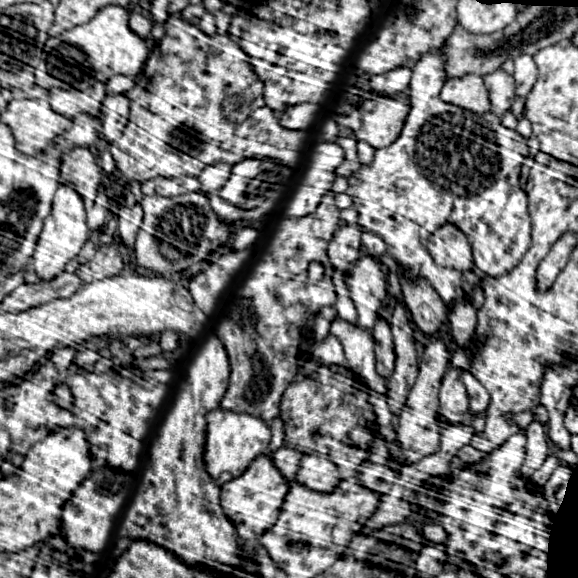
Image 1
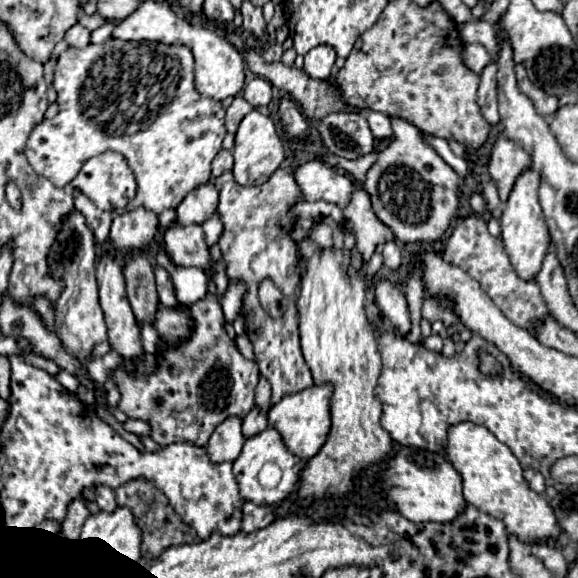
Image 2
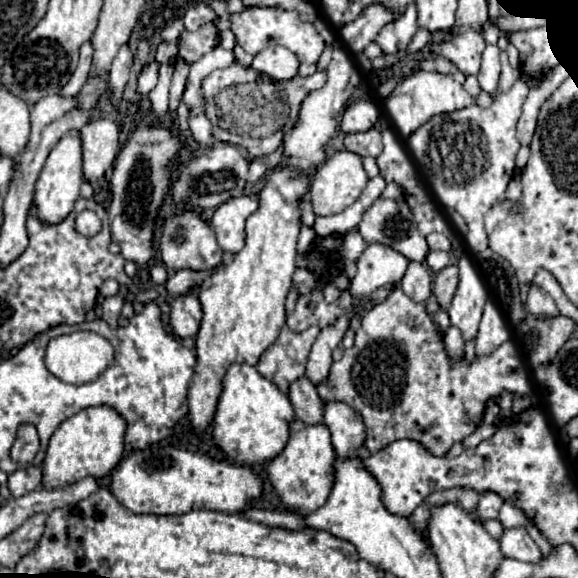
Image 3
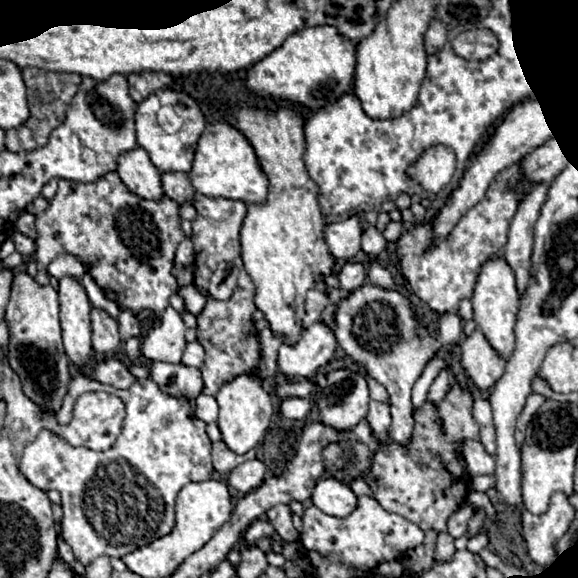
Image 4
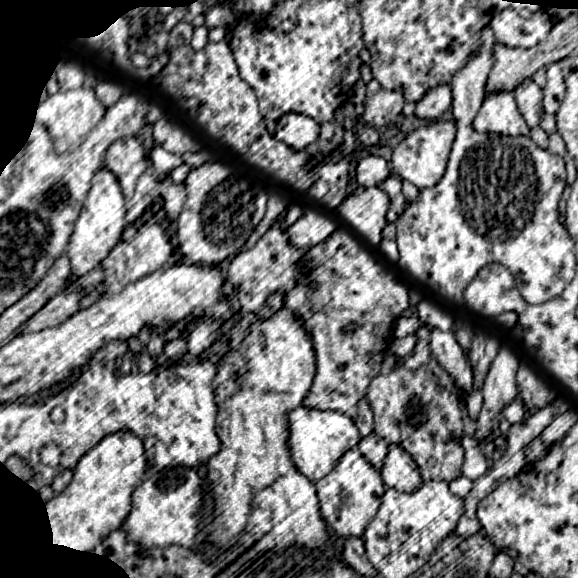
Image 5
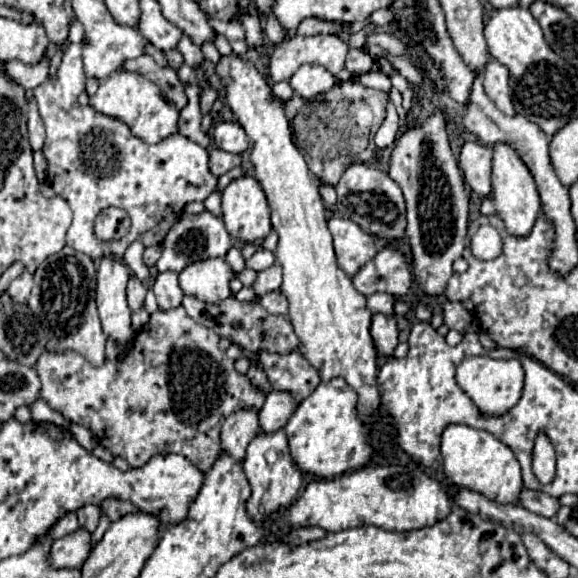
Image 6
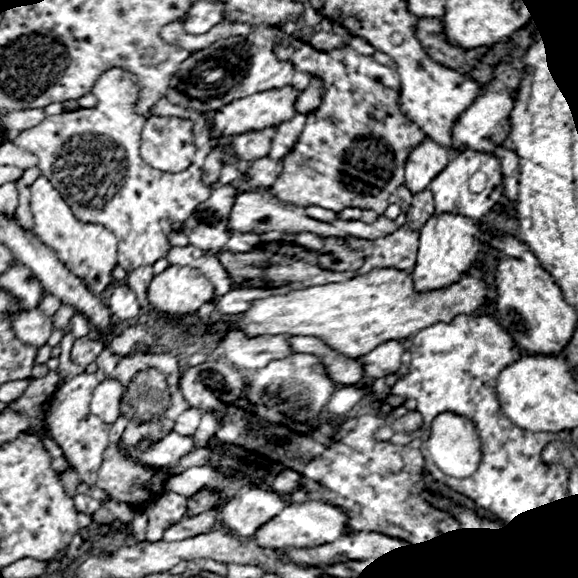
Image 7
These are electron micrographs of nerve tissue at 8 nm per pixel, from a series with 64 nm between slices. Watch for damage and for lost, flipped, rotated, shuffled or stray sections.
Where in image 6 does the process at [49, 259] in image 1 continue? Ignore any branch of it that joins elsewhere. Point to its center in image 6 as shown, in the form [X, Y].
[515, 198]

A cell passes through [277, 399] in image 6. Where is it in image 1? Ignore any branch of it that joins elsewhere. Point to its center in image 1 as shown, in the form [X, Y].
[287, 460]

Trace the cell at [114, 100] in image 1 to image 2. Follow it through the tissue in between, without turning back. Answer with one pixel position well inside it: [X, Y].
[485, 92]

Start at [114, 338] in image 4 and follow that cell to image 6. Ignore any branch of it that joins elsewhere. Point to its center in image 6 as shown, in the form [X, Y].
[135, 292]

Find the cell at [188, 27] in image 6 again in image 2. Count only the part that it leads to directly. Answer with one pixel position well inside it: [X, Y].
[252, 19]

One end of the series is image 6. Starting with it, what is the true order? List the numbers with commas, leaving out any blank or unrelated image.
6, 3, 7, 4, 2, 5, 1

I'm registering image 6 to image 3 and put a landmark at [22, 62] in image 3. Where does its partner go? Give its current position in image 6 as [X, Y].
[561, 87]

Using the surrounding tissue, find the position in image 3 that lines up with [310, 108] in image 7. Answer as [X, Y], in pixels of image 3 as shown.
[445, 359]

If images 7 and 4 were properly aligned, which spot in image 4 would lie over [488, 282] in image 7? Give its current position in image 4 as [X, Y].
[274, 118]

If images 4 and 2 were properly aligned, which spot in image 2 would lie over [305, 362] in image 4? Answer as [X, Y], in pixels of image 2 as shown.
[325, 177]

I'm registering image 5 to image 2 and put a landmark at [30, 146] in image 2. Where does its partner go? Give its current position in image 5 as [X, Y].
[573, 260]

